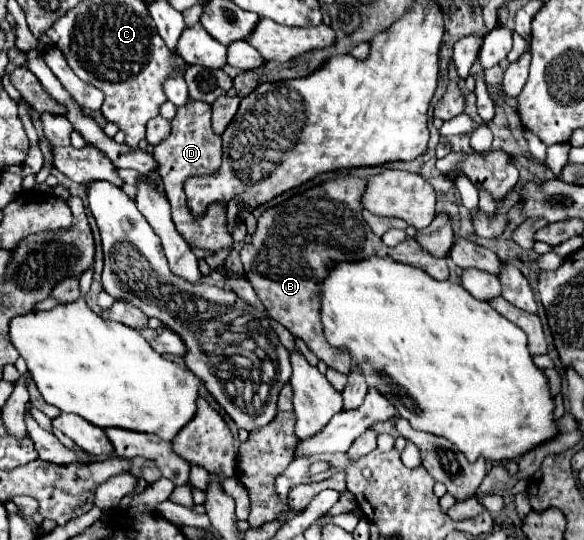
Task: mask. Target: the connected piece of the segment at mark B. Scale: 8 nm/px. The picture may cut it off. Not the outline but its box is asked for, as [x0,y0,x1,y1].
[240,168,448,374]

